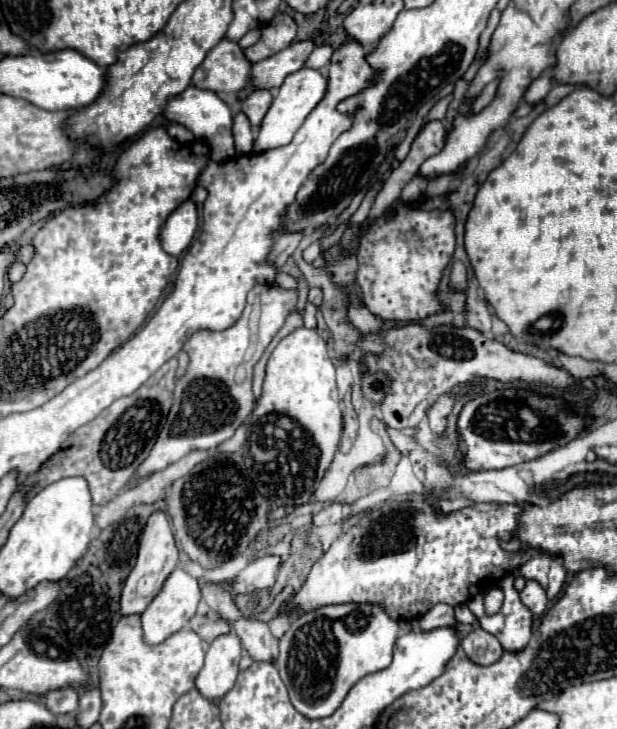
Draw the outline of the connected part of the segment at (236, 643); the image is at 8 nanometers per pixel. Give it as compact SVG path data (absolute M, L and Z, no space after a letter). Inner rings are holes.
M236 633L216 637L208 651L202 671L196 677L196 689L210 703L220 701L232 689L238 677L240 639Z

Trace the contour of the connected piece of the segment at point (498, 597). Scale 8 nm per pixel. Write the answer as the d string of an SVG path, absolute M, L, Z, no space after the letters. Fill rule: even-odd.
M490 589L486 595L484 595L484 611L486 615L496 615L502 607L502 601L504 601L504 593L500 593L500 589Z

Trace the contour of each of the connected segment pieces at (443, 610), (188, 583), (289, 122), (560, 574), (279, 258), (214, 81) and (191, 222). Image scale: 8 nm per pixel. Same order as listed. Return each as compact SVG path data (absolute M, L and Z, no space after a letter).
M434 605L424 617L420 617L420 627L428 627L428 629L438 629L438 627L452 627L458 635L458 639L462 639L464 635L470 633L470 625L466 623L460 623L456 617L454 617L454 609L450 605Z
M176 569L164 583L162 591L154 597L154 601L148 605L148 609L142 613L142 631L144 631L144 641L148 645L158 645L162 641L166 641L170 635L182 631L190 619L196 613L196 607L202 599L202 591L200 591L200 583L196 577L192 577L188 571L184 569Z
M304 67L304 69L298 69L296 73L290 73L284 79L278 95L274 97L274 101L272 101L264 121L262 121L260 135L254 141L254 153L262 153L262 151L268 151L268 149L276 149L276 147L288 145L292 141L294 133L304 123L304 119L310 115L310 111L324 99L326 91L328 91L328 77L322 71Z
M536 555L528 563L514 569L512 575L514 578L523 576L524 579L538 581L544 587L550 603L554 603L558 599L558 595L562 593L564 583L566 583L566 573L564 573L562 561L552 555Z
M302 231L282 233L282 235L278 237L278 241L276 241L276 249L272 249L272 253L270 253L270 261L272 261L274 265L280 265L280 267L282 267L282 265L286 263L286 259L296 251L302 235L304 235Z
M222 39L208 51L192 75L192 85L198 89L212 89L214 93L240 93L252 81L252 63L246 59L238 43Z
M186 200L164 223L160 231L162 249L174 257L184 253L191 245L198 227L197 208L193 201Z

